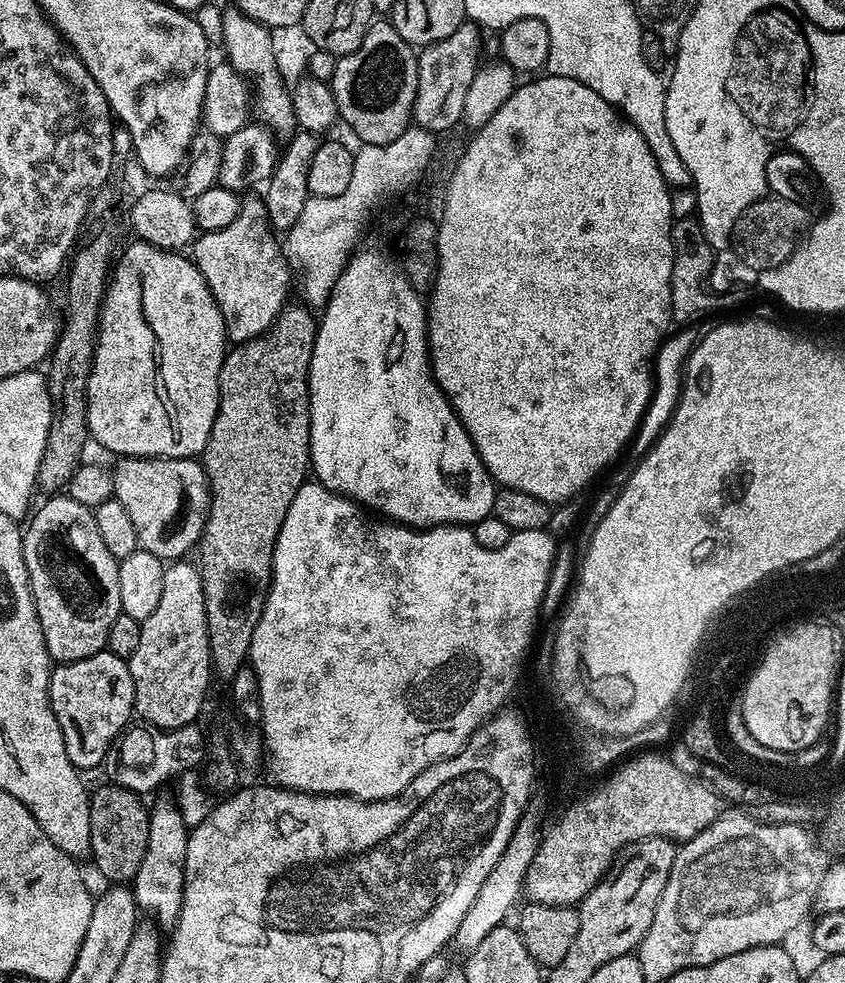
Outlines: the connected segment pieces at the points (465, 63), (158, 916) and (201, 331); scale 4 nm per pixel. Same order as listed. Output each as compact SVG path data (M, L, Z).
M465 22L450 34L450 38L442 38L438 42L427 45L418 56L418 90L412 107L412 118L414 124L424 128L431 134L444 132L452 128L456 123L460 124L464 119L463 107L466 103L466 92L474 80L477 69L481 67L480 60L480 35L481 29L471 22Z
M175 803L160 804L151 809L148 817L148 837L146 838L146 858L138 866L134 881L137 909L153 916L165 930L176 927L176 919L182 910L184 897L184 871L186 870L186 846L190 826L182 818Z
M135 242L124 253L119 253L118 259L115 261L114 267L110 272L108 287L104 294L104 306L100 309L100 326L96 338L96 353L92 359L92 369L90 370L90 382L88 383L88 430L93 441L97 440L102 447L108 452L117 452L120 458L196 458L201 455L206 446L206 442L210 438L210 430L214 426L214 418L218 414L218 402L220 401L220 391L218 390L218 378L222 370L222 362L226 355L226 349L229 347L230 341L228 332L224 329L224 319L222 318L222 310L218 310L218 302L214 298L214 294L210 290L210 286L206 282L206 278L202 278L202 274L198 270L198 266L191 259L188 260L176 250L165 250L163 248L155 248L153 244L145 244L143 242Z

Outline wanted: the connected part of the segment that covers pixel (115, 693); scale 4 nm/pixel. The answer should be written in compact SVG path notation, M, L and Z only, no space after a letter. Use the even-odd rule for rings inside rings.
M105 650L69 664L57 663L52 669L48 693L58 726L62 726L70 762L81 770L98 767L108 751L113 751L134 716L134 682L127 660Z

